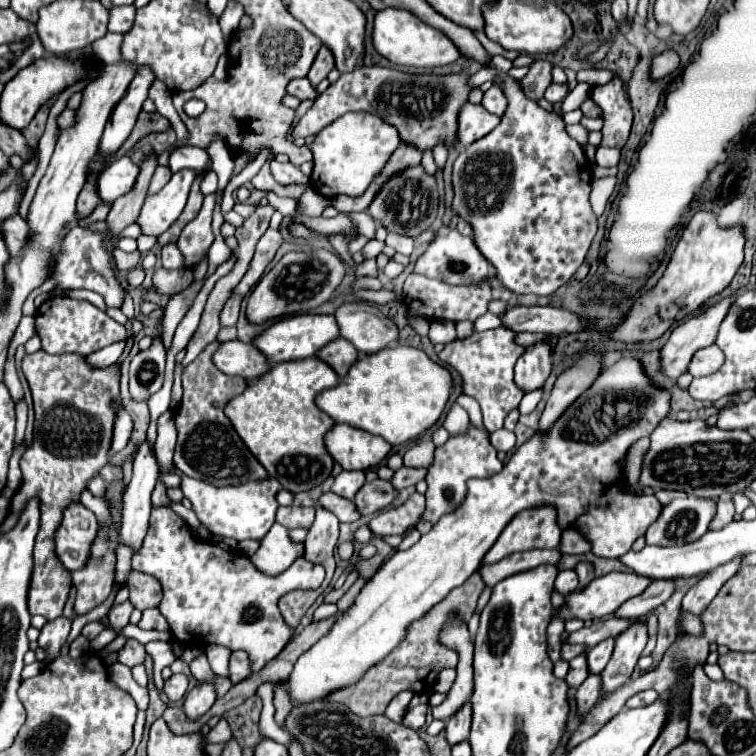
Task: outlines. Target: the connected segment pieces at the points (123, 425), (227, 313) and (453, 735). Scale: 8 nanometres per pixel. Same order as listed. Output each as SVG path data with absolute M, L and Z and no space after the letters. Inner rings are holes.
M112 402L112 408L116 410L116 426L112 430L112 442L110 442L110 454L116 454L120 452L128 438L130 438L130 432L132 432L132 418L128 416L126 410L122 410L120 406L116 406L116 402Z
M234 294L228 298L222 314L220 314L220 324L222 326L234 326L236 320L238 320L238 314L240 314L240 304L242 304L242 296Z
M468 702L466 706L462 706L462 710L456 712L456 716L452 716L448 720L446 740L450 742L450 746L456 746L456 744L468 740L468 736L470 736L470 718L472 718L472 708L470 708L470 702Z

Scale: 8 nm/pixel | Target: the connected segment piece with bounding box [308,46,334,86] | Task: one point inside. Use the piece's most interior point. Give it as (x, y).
(324, 62)

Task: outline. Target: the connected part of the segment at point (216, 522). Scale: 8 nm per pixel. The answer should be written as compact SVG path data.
M182 474L182 492L192 502L200 524L204 524L214 536L242 540L262 540L276 522L276 494L282 490L280 482L266 478L264 482L244 482L242 486L212 486Z

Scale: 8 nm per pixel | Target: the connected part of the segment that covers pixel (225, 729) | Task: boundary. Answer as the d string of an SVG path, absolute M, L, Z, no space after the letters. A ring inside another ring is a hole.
M220 718L220 722L208 732L208 736L206 736L206 742L210 744L210 742L224 742L224 738L230 738L232 734L230 734L230 726L228 726L228 722L224 720L224 718Z

